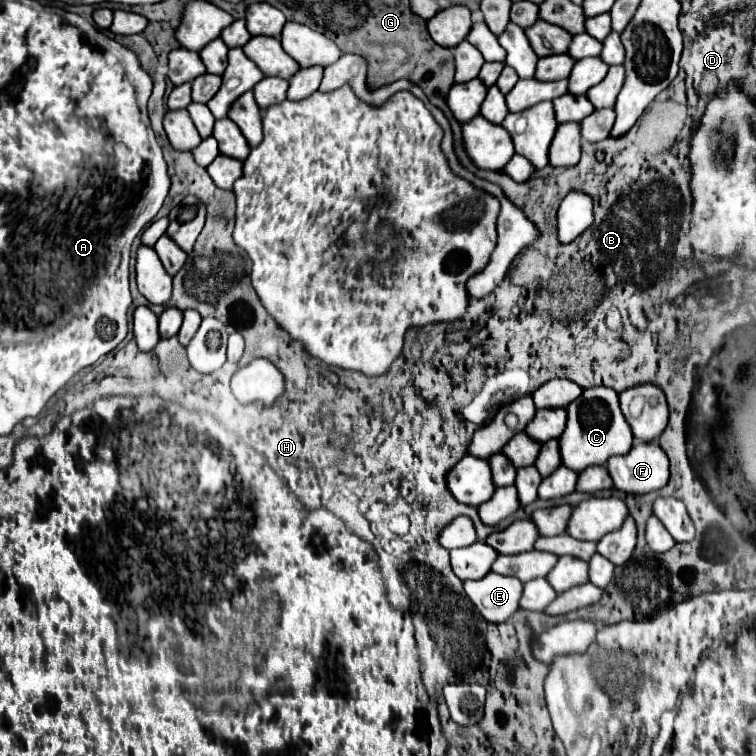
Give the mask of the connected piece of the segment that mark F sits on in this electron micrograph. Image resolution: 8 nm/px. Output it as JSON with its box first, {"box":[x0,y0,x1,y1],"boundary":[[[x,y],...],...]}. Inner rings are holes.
{"box":[606,442,670,494],"boundary":[[[634,442],[628,454],[612,456],[606,468],[614,480],[614,488],[630,494],[660,490],[670,478],[668,456],[658,442]]]}

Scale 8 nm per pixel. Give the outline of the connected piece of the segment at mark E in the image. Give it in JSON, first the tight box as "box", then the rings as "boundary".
{"box":[464,572,524,624],"boundary":[[[490,572],[480,580],[466,580],[464,592],[478,612],[494,624],[506,622],[518,608],[524,584],[514,576]]]}

